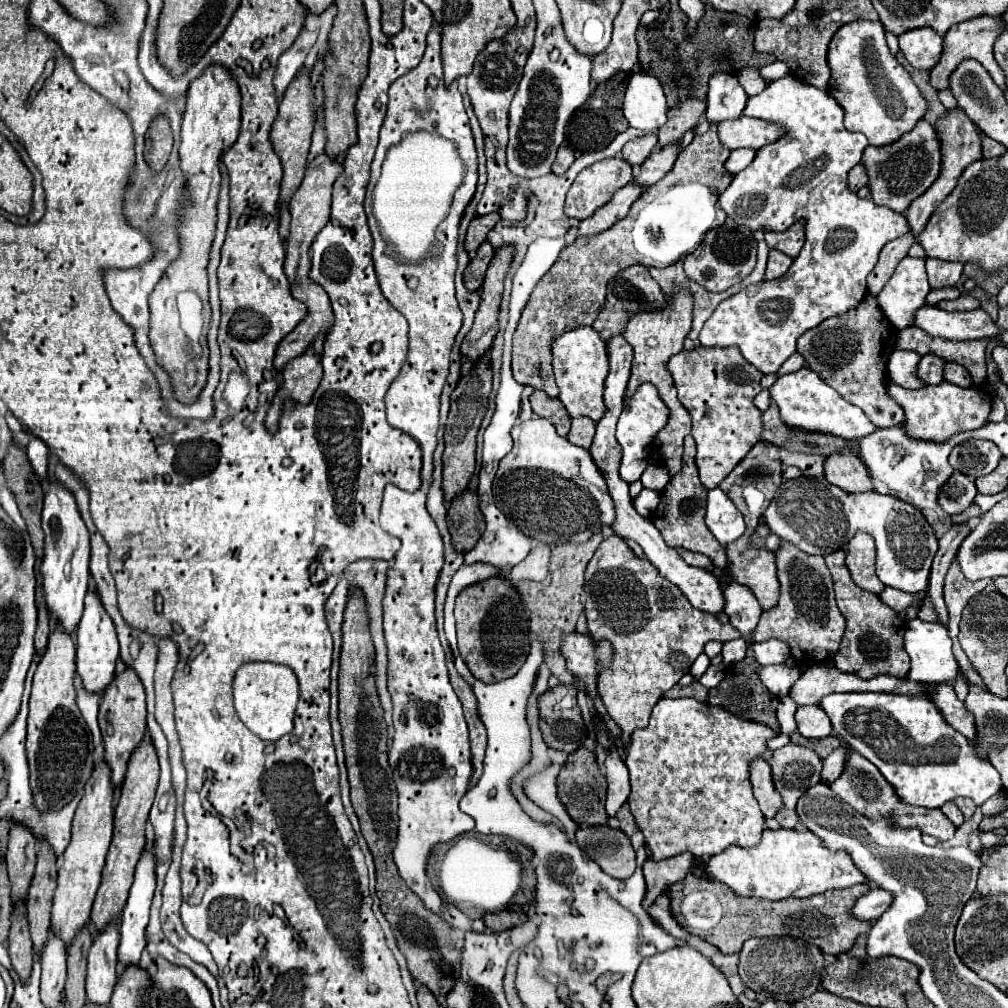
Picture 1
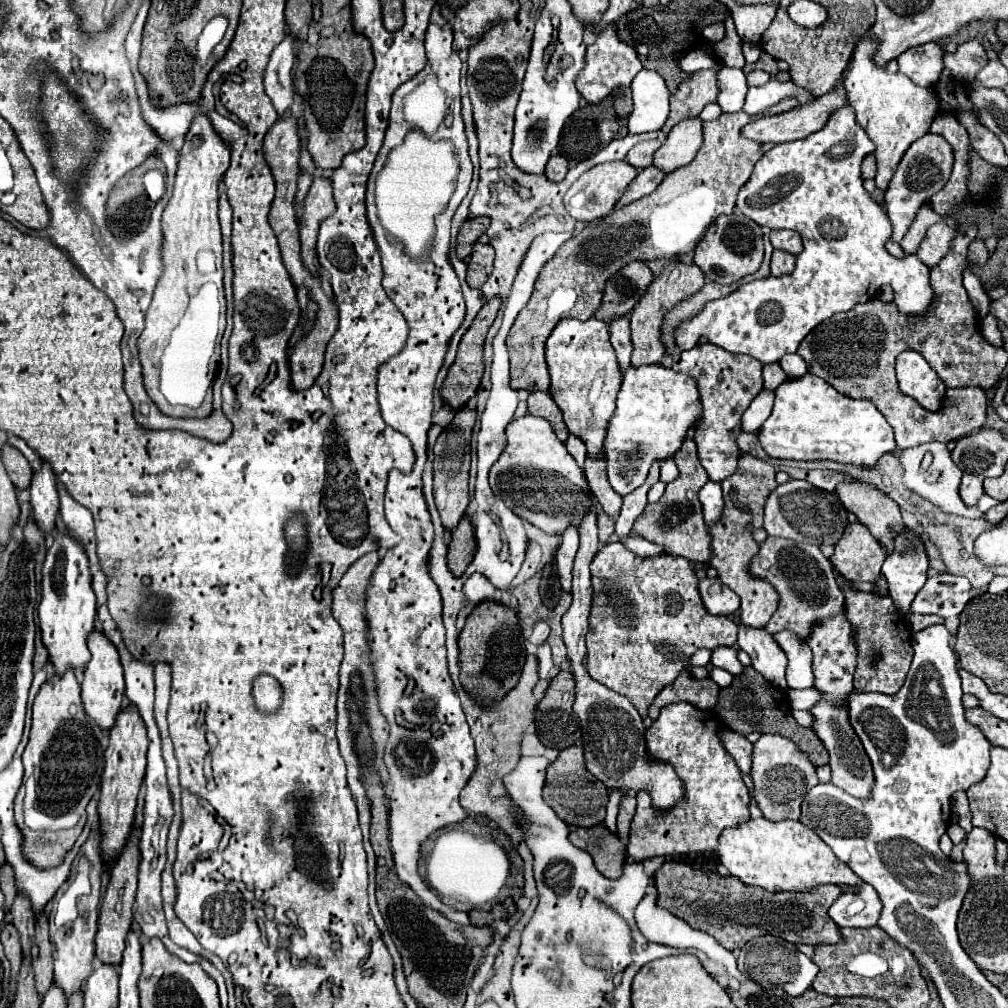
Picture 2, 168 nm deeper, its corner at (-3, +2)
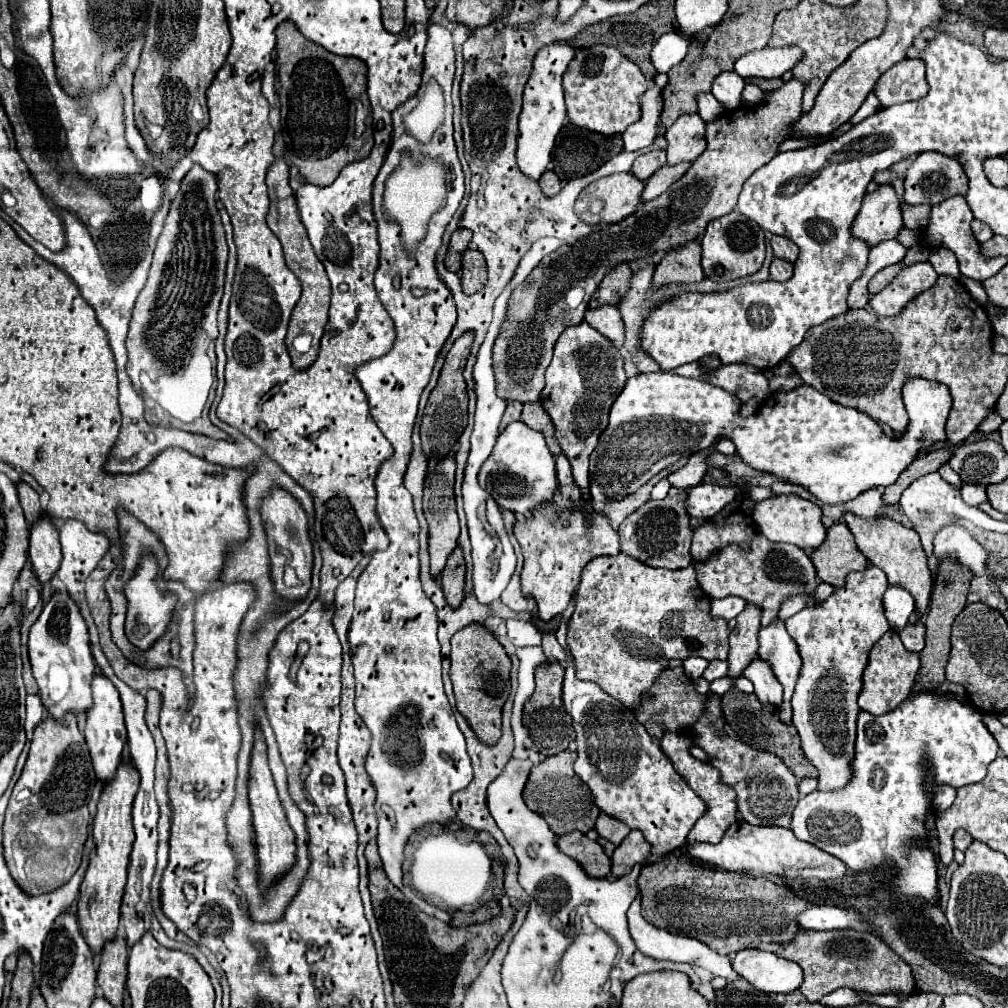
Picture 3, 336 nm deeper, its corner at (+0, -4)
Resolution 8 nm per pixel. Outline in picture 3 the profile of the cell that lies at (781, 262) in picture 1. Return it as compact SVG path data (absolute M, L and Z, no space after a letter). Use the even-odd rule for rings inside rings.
M774 259L770 265L770 279L772 281L788 281L792 277L792 263L784 259Z

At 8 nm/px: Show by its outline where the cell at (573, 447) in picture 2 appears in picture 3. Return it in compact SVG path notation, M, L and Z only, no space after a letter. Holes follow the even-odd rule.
M558 455L556 457L556 473L558 473L558 483L562 483L562 487L568 487L568 485L574 483L572 467L570 467L566 455Z

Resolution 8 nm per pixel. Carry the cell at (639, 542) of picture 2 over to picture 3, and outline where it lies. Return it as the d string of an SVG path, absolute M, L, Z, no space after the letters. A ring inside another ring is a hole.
M562 489L554 493L550 503L534 509L532 519L518 519L514 523L514 537L520 543L524 555L524 567L520 573L520 585L524 597L534 597L538 605L538 617L550 621L564 613L576 585L580 583L582 569L600 555L618 555L618 533L610 527L610 521L598 513L592 505L580 503L572 507L570 497L562 495ZM584 509L590 511L590 521L584 517Z

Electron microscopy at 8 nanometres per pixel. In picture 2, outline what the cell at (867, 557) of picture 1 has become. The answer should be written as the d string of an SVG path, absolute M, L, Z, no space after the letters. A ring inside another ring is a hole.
M853 521L835 545L831 561L845 579L853 583L875 583L877 577L881 577L885 555L885 549L881 549L881 543L869 533L869 529L859 521Z

